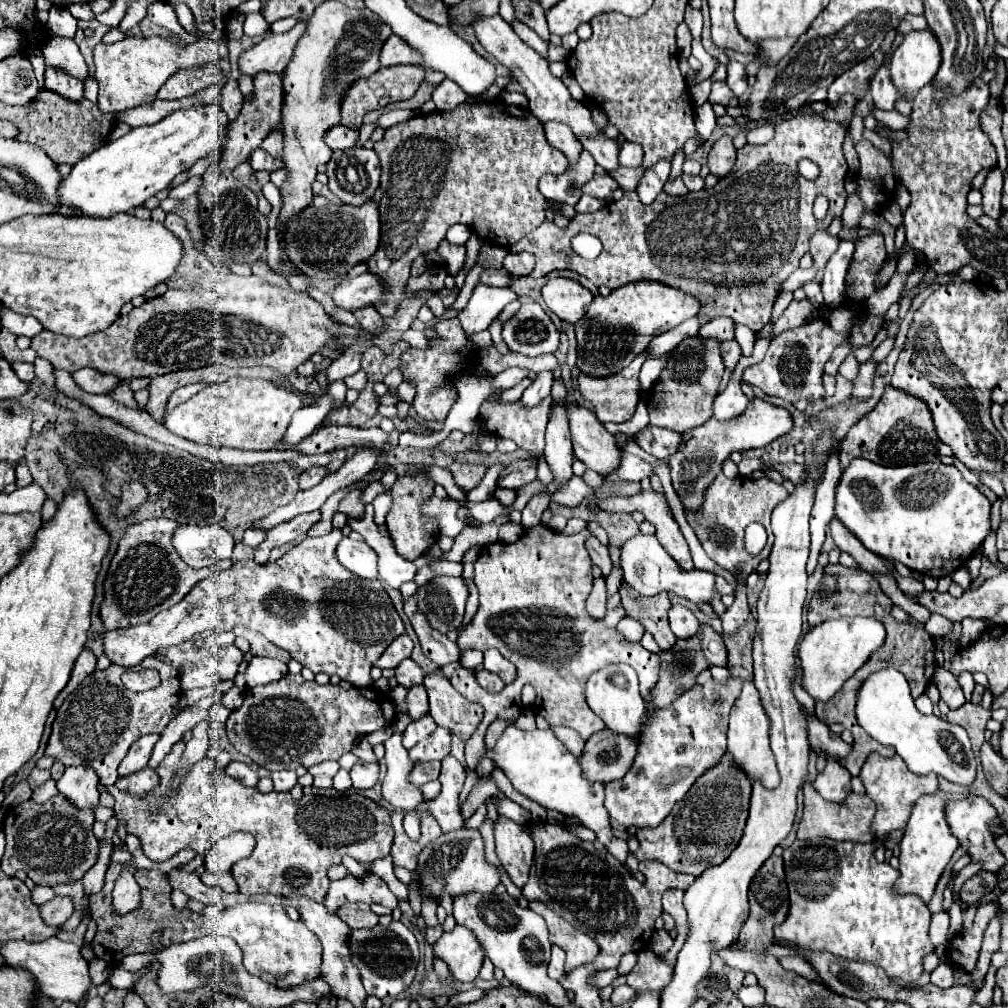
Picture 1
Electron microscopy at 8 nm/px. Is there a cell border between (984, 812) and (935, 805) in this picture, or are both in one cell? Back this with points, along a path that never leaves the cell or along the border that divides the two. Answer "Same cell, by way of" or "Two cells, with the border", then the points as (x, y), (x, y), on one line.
Two cells, with the border (950, 801), (946, 807), (946, 819), (950, 824), (953, 836), (959, 841), (960, 847)

